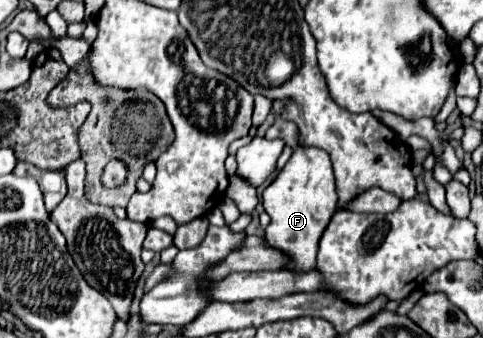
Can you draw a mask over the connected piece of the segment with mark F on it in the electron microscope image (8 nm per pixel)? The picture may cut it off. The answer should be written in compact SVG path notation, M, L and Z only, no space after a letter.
M273 100L273 112L275 112L275 124L265 132L267 138L281 138L285 144L293 150L289 162L277 174L277 178L263 190L263 206L265 212L271 216L269 226L265 228L265 238L269 246L279 248L291 258L289 270L311 270L315 268L315 256L317 256L317 242L327 228L333 212L337 210L337 198L335 198L335 178L331 170L331 160L327 158L325 150L319 150L315 146L303 146L299 144L299 128L295 122L281 118L285 104L279 100Z

